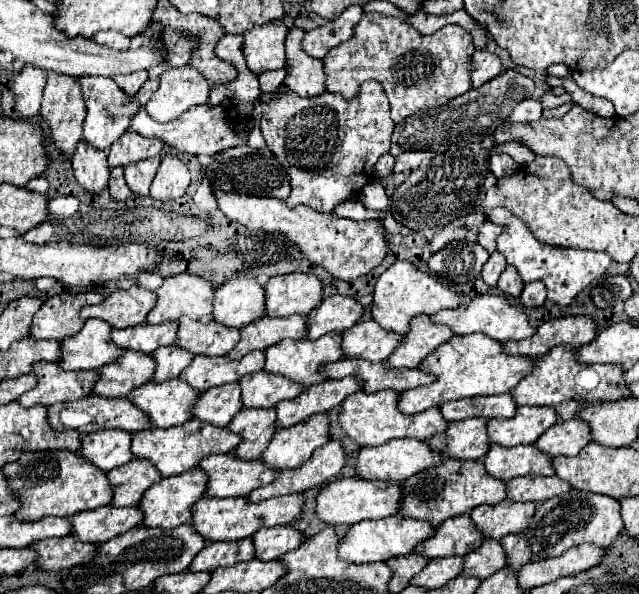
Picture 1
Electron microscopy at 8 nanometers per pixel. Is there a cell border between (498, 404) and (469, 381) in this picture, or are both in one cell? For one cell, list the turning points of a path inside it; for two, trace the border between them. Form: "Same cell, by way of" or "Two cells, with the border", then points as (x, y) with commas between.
Two cells, with the border (439, 406), (443, 403), (446, 403), (447, 401), (457, 400), (460, 398), (464, 399), (467, 397), (493, 396), (509, 392)

